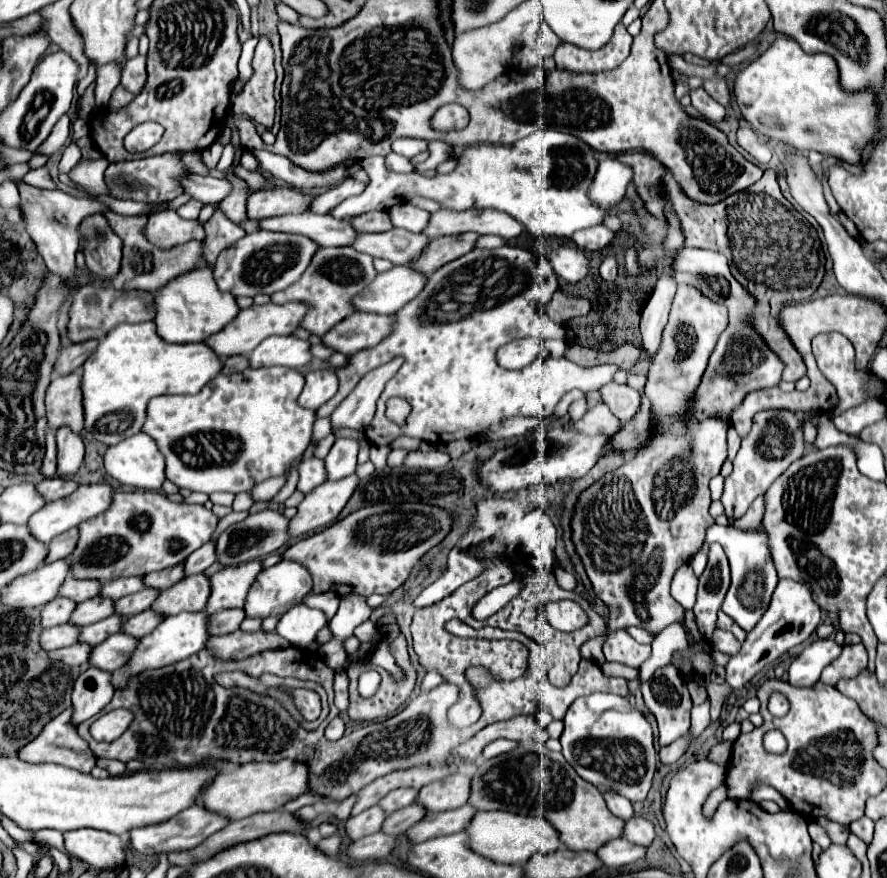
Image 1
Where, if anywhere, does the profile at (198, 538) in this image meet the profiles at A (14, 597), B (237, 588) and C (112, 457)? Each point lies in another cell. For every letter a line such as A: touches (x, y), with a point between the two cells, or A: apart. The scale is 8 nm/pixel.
A: touches (69, 567)
B: apart
C: touches (144, 489)

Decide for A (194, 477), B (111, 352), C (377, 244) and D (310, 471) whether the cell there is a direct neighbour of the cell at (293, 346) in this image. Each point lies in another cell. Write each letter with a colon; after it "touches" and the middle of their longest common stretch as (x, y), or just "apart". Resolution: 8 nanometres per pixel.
A: touches (276, 365)
B: apart
C: apart
D: apart

